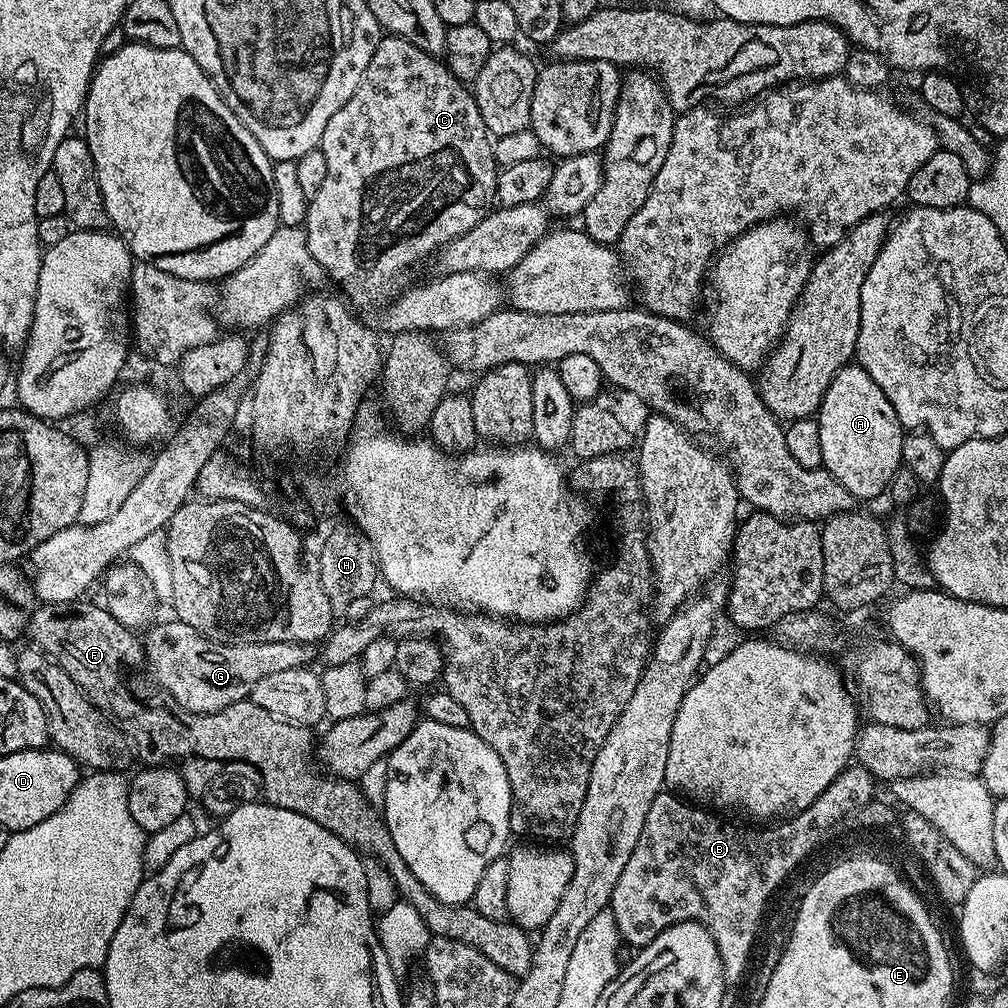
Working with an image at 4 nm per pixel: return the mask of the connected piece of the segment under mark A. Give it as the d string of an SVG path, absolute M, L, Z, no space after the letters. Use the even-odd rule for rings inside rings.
M850 363L837 374L834 382L830 382L824 401L820 403L818 435L822 438L822 467L835 480L842 482L842 486L846 486L846 490L850 490L857 501L883 497L888 483L902 466L900 459L905 431L900 425L898 414L894 414L894 406L890 406L886 394L882 394L882 386L878 386L878 382L874 382L874 378L870 378L870 374L866 374L866 370L862 370L859 364Z

